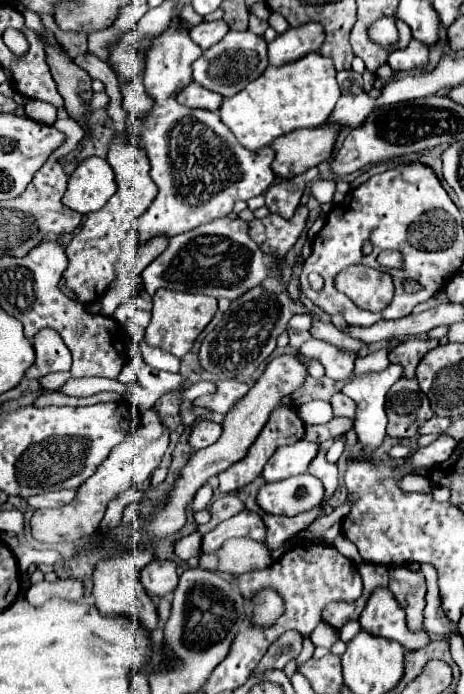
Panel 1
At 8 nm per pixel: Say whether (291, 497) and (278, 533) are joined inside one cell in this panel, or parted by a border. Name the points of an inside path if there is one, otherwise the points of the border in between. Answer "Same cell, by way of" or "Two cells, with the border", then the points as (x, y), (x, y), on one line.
Two cells, with the border (266, 514), (278, 516), (295, 516), (299, 515), (299, 513), (304, 513), (310, 511), (311, 509), (317, 508), (319, 505), (324, 505)

